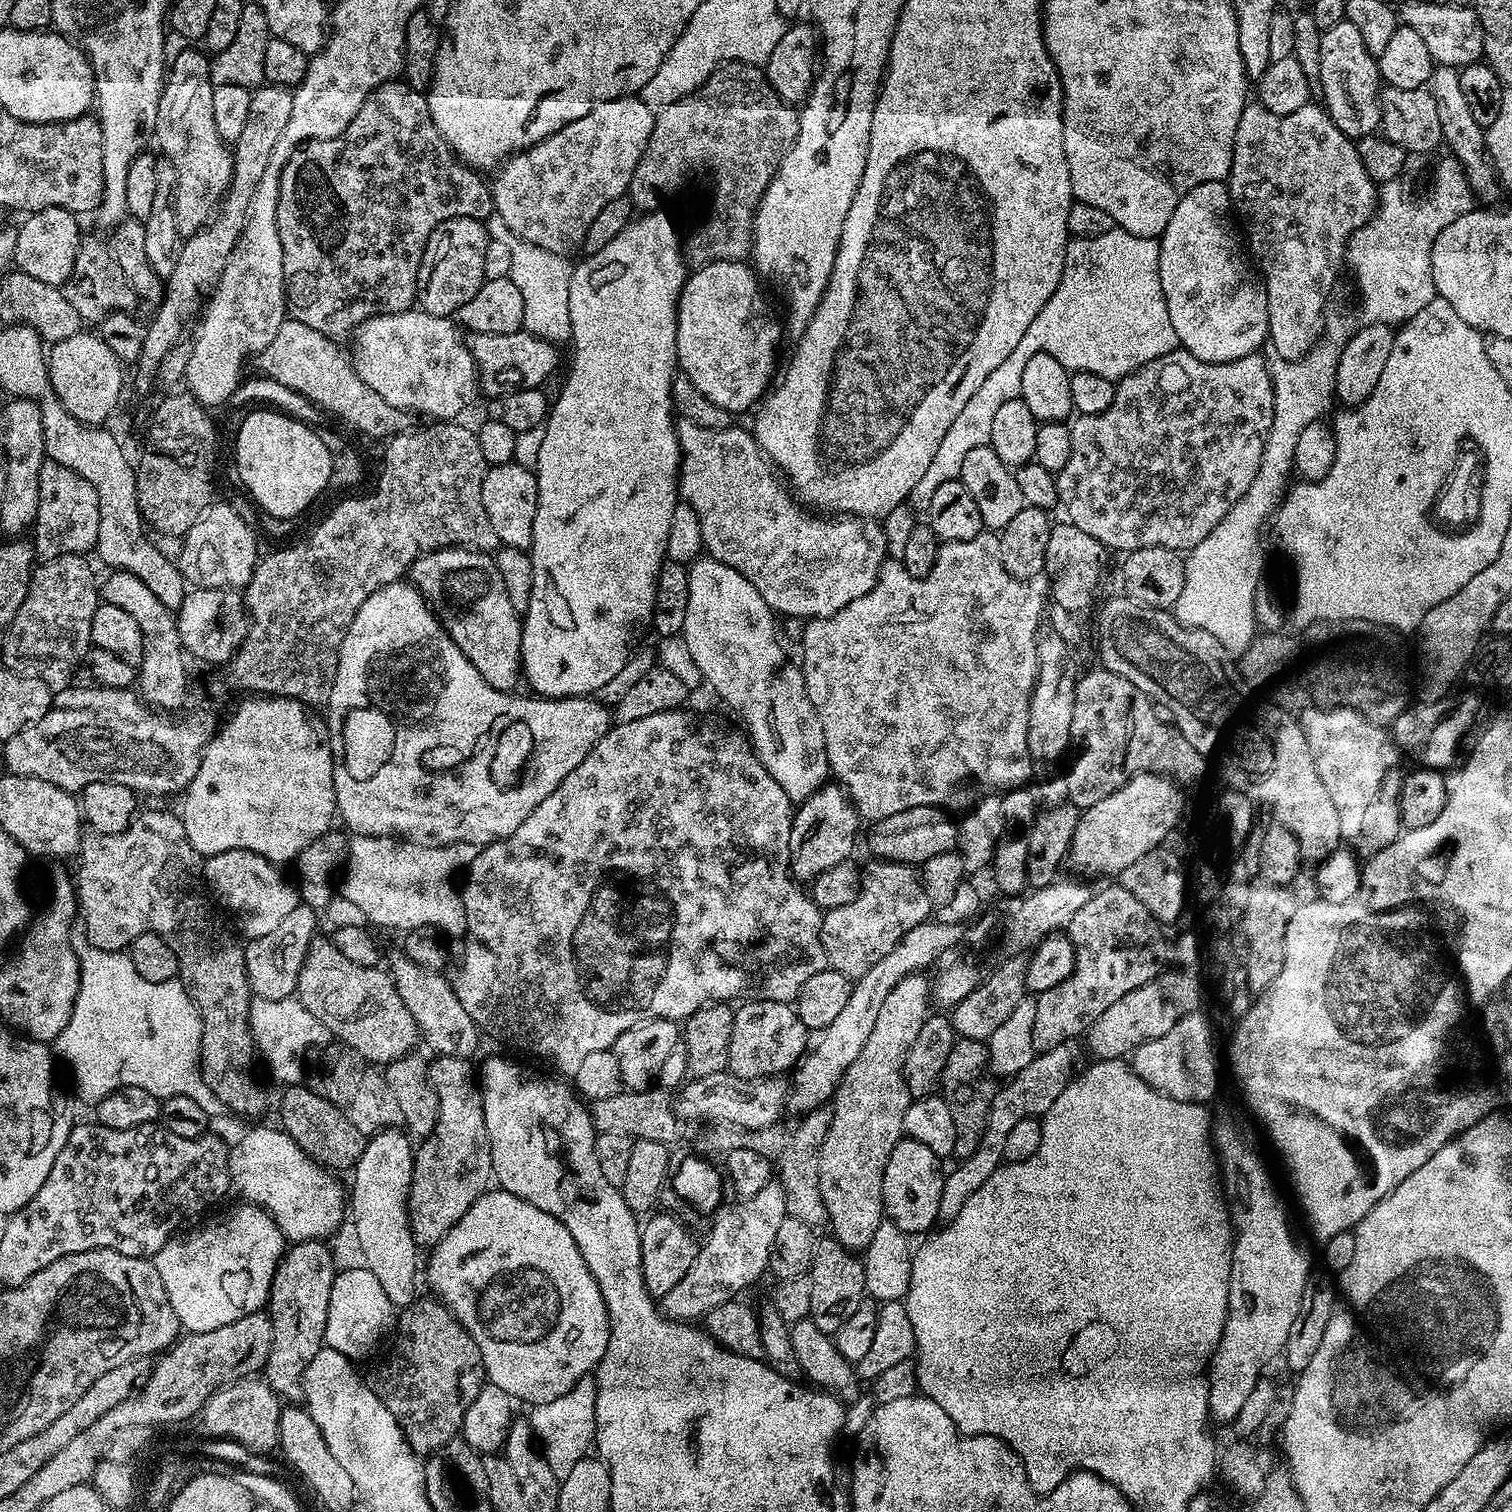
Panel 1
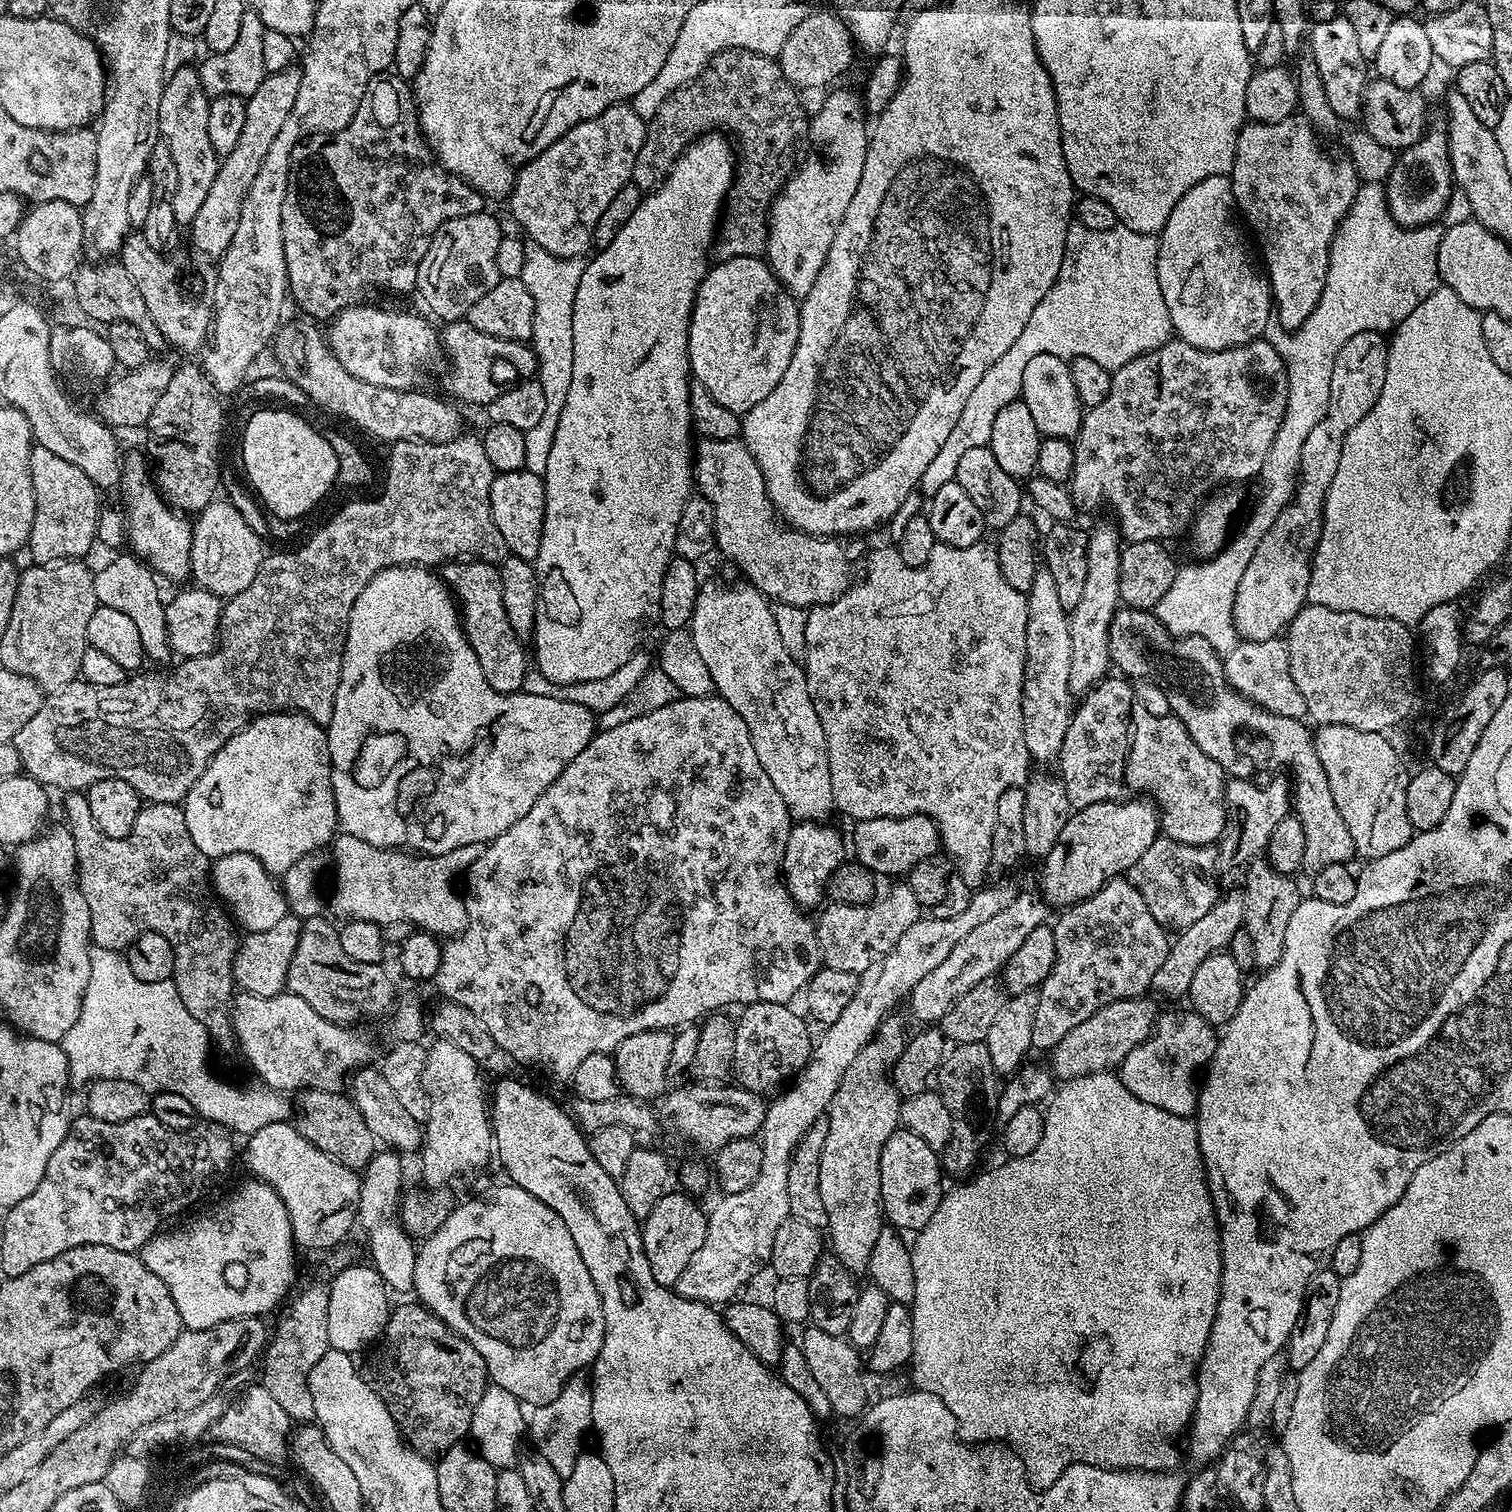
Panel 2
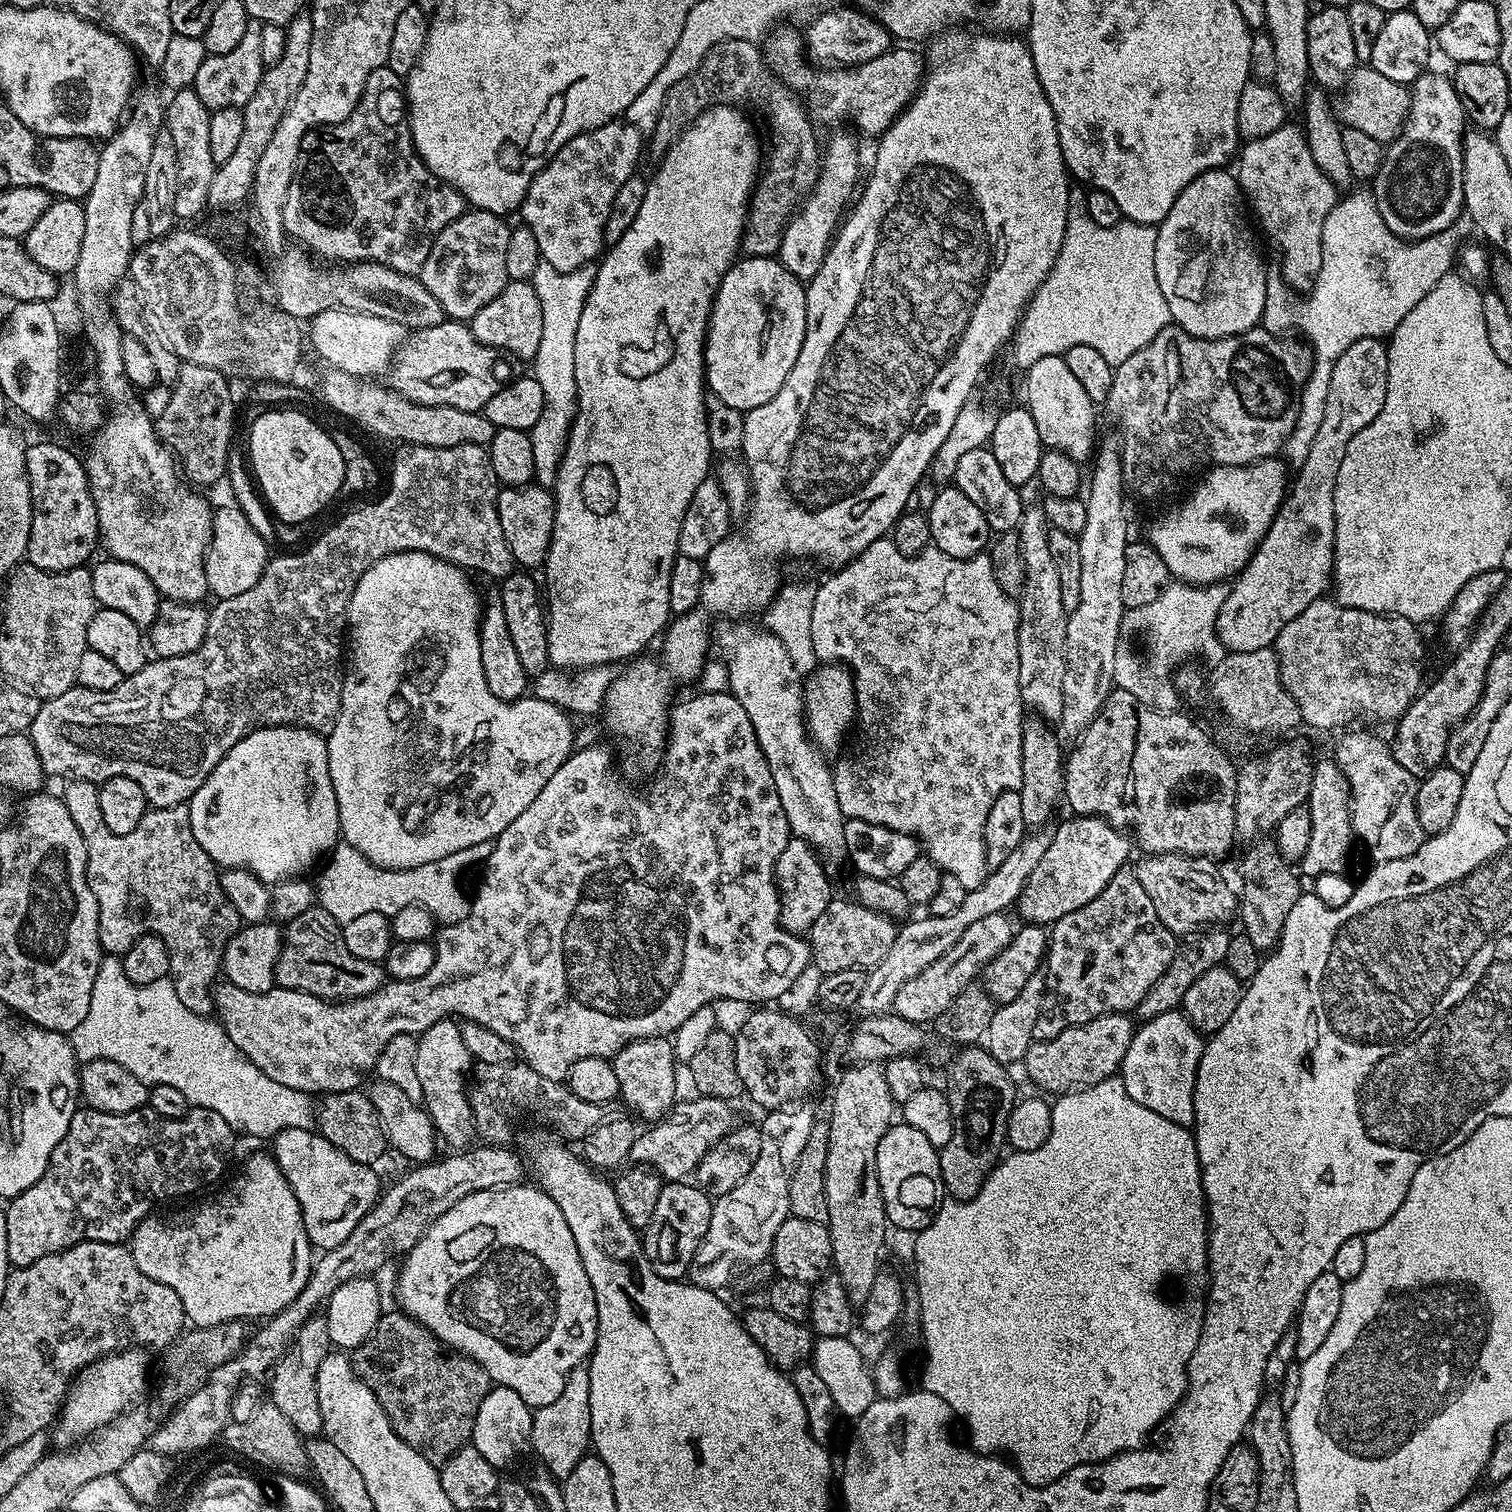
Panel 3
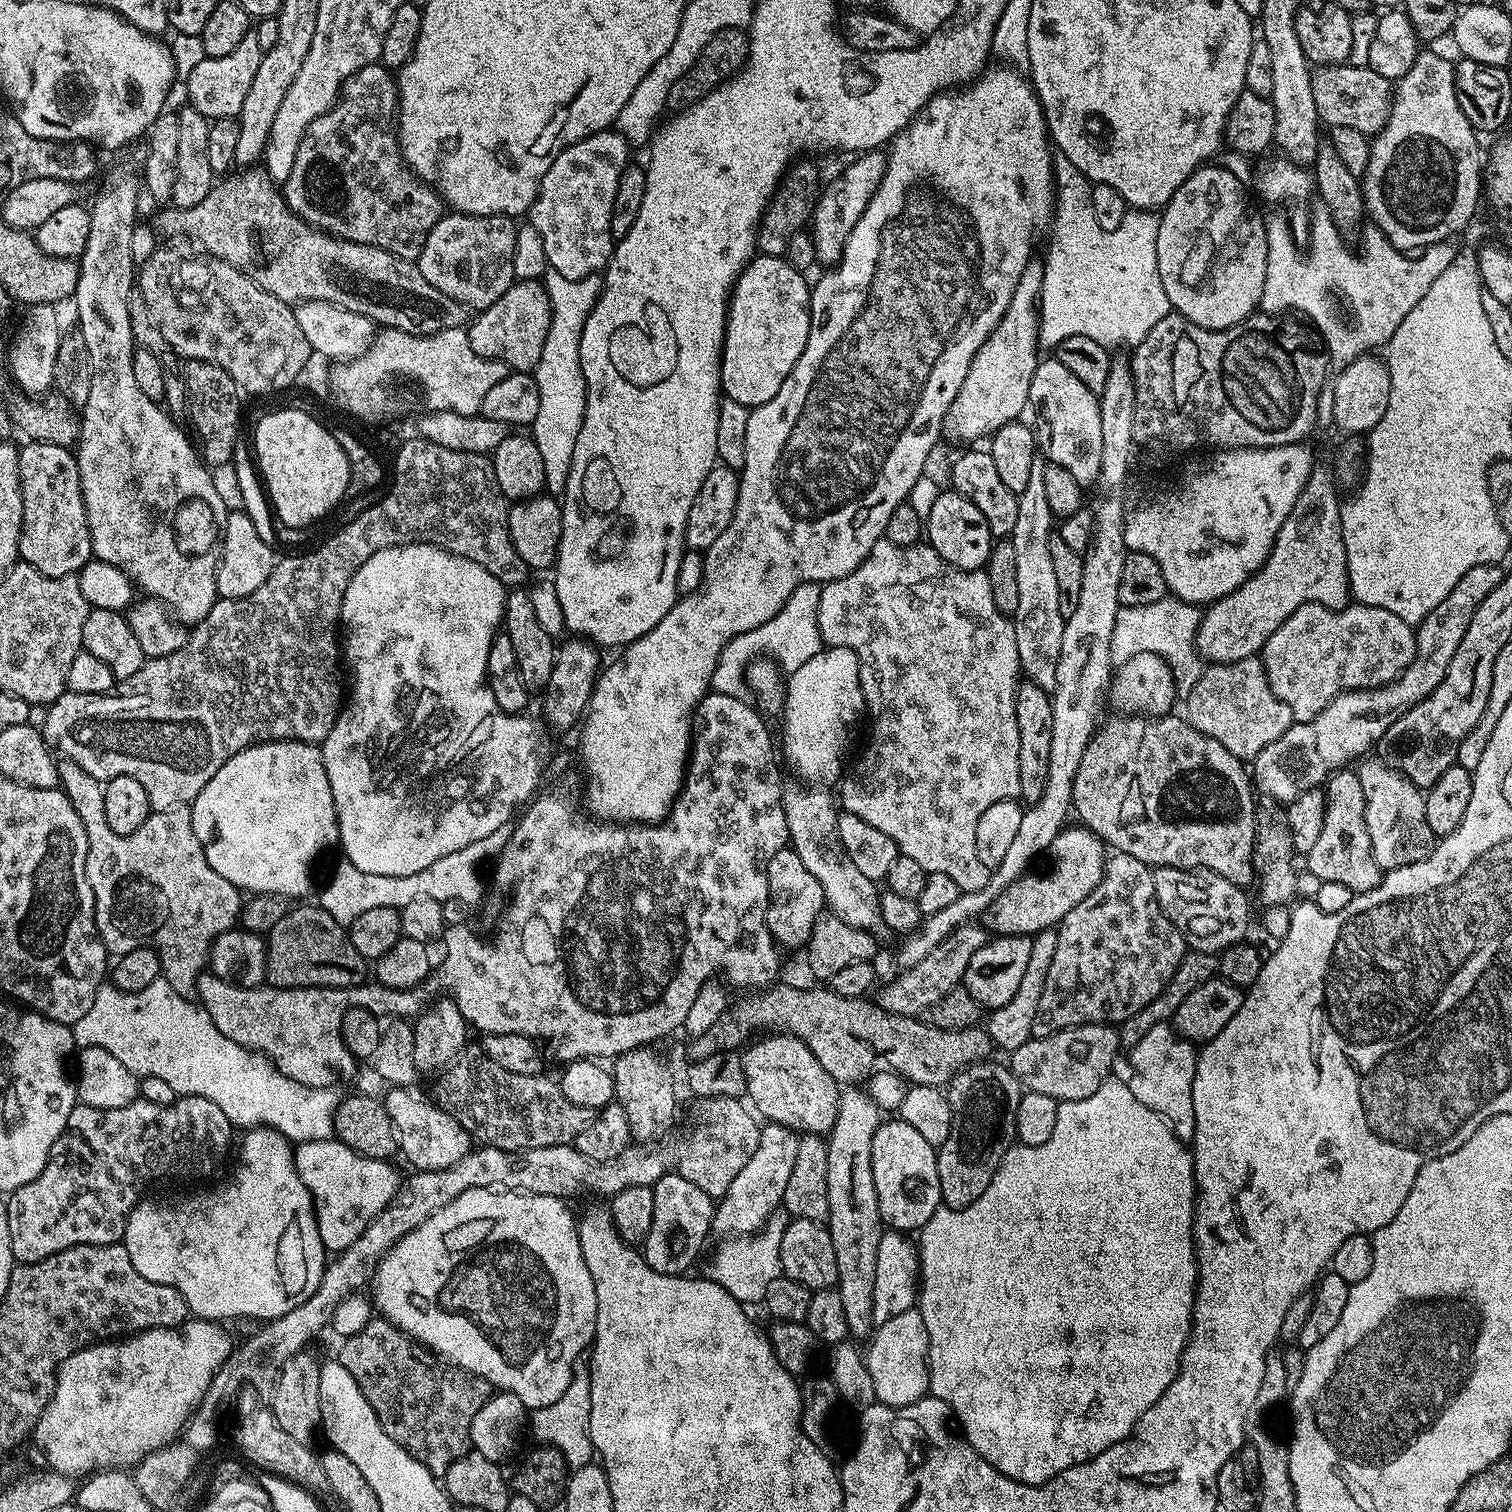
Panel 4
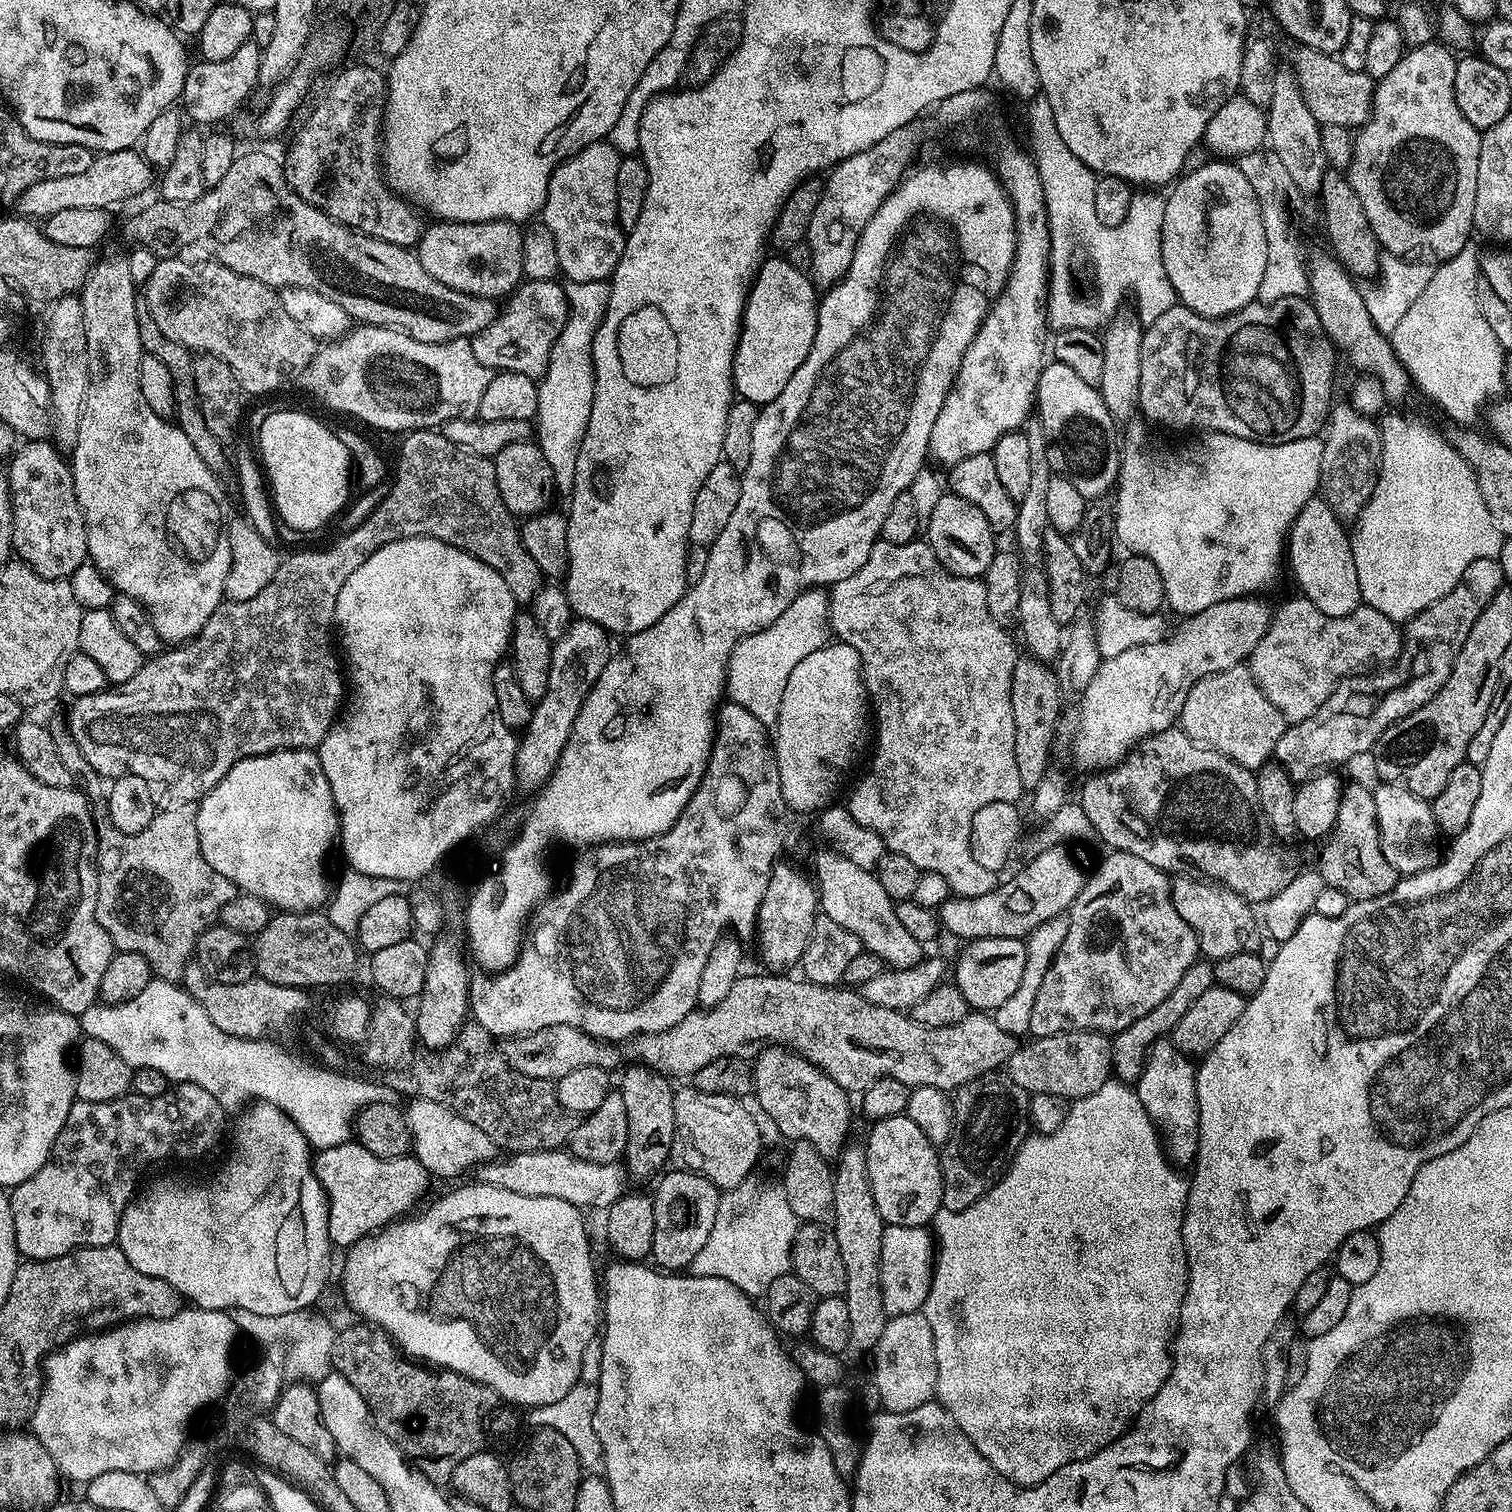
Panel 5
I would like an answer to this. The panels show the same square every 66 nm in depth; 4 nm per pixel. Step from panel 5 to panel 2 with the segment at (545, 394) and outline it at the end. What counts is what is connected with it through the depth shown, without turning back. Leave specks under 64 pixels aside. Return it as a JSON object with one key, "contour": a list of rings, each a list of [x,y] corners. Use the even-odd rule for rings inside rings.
{"contour":[[[535,246],[524,249],[519,280],[526,286],[526,290],[530,290],[530,298],[534,298],[534,326],[530,347],[536,351],[536,376],[546,393],[546,410],[542,413],[542,419],[538,421],[538,426],[533,426],[524,434],[524,468],[542,477],[546,474],[550,446],[554,446],[554,430],[558,430],[558,418],[562,414],[562,406],[566,406],[566,394],[574,374],[574,294],[578,294],[578,282],[584,273],[584,266],[585,261],[578,256],[562,258]]]}

